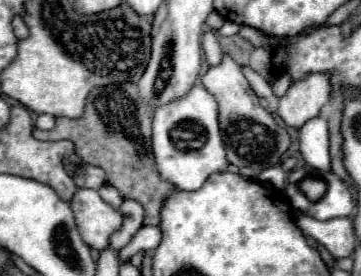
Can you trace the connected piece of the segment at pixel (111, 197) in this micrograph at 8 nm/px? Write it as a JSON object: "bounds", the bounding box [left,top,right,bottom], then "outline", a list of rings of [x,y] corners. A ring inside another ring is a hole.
{"bounds":[99,185,123,207],"outline":[[[103,185],[103,187],[99,189],[99,195],[101,195],[109,205],[113,205],[113,207],[119,207],[119,205],[123,203],[123,197],[119,195],[119,191],[117,191],[113,185]]]}

